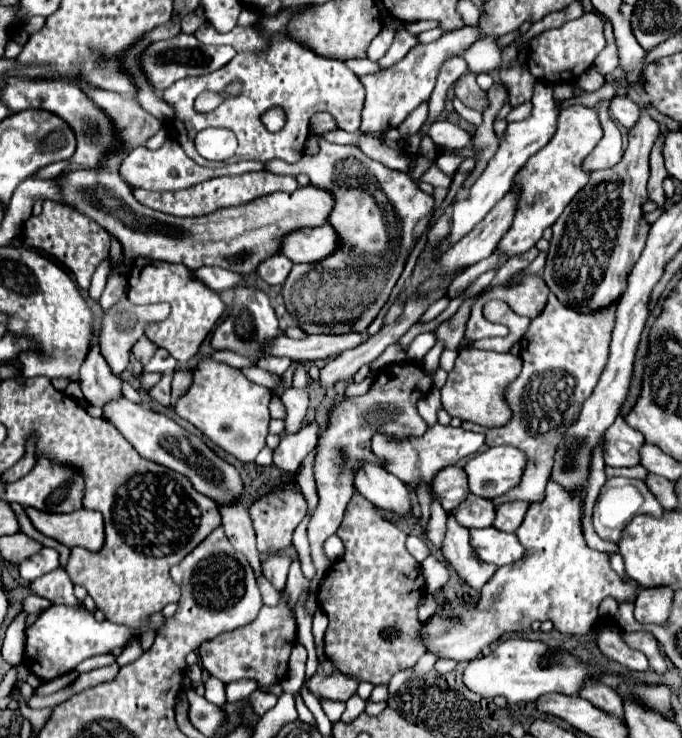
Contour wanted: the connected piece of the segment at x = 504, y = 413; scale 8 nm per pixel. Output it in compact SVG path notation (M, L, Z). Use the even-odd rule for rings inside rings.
M464 348L458 354L456 364L448 374L446 384L440 390L442 406L452 418L458 416L458 418L470 420L470 422L476 420L476 424L486 426L486 428L506 426L512 420L511 410L505 400L506 388L518 378L520 370L522 370L522 360L510 352L498 354L498 352L478 350L478 348ZM468 378L472 378L476 382L468 384L466 382ZM476 390L480 390L480 394L476 394Z

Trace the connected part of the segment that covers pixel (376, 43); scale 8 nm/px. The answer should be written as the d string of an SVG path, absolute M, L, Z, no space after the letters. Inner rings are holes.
M390 18L388 24L382 26L382 30L378 32L378 36L370 42L370 46L368 46L368 50L366 50L368 60L374 60L374 62L376 62L376 60L380 60L380 58L388 52L390 44L392 44L392 40L394 40L394 36L396 36L398 26L402 26L402 22L396 20L396 18Z

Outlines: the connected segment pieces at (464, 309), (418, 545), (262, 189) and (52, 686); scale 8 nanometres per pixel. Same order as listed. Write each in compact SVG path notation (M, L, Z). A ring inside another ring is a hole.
M484 292L466 299L452 317L436 328L436 340L442 341L446 349L456 350L458 348L459 343L464 338L466 323L469 319L471 308Z
M408 536L406 548L408 548L408 552L410 552L418 562L422 562L424 558L430 556L430 548L428 548L426 542L424 542L422 538L418 538L418 536Z
M262 170L262 172L248 172L242 176L234 176L234 178L214 178L176 192L154 192L136 188L134 198L140 204L144 204L152 210L158 210L158 212L166 212L166 214L174 214L174 216L200 216L202 208L206 208L204 212L210 212L210 210L214 212L218 208L240 206L244 202L250 202L258 196L266 196L272 192L294 192L296 188L298 188L298 182L294 176L276 176L276 174Z
M70 672L70 674L64 674L62 678L44 682L44 684L40 684L38 688L34 688L34 694L36 694L36 696L48 696L48 694L54 694L54 692L58 692L60 688L72 684L72 682L78 678L78 674L80 674L80 672Z

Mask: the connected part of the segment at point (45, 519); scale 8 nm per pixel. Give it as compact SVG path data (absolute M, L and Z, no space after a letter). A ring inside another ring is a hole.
M24 508L32 526L56 542L72 548L82 546L88 550L100 550L104 542L104 522L102 514L94 510L76 510L70 514L40 512L34 508Z

